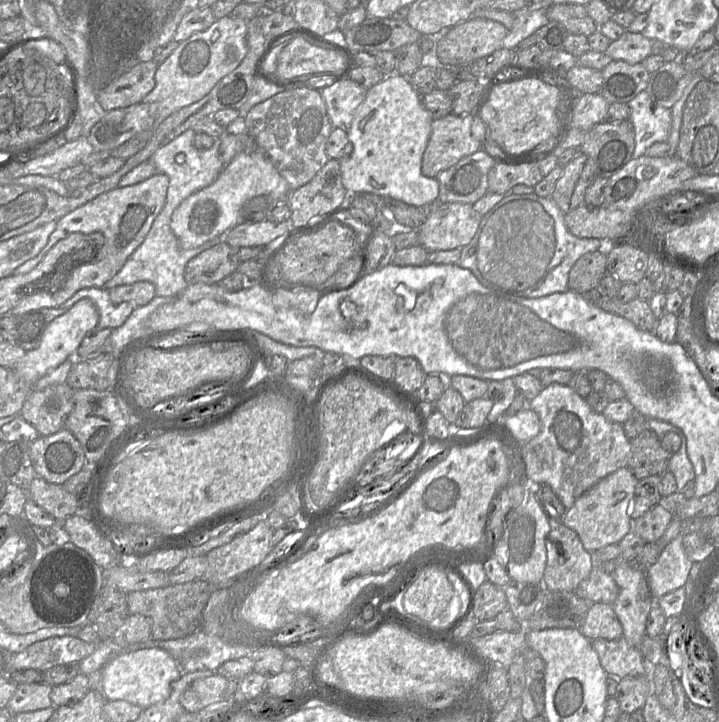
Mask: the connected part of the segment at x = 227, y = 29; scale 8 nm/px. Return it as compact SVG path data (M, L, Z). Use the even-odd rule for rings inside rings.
M231 15L216 19L205 31L196 32L180 42L170 56L158 64L155 87L142 100L148 104L155 124L205 97L223 77L240 65L247 53L247 21Z

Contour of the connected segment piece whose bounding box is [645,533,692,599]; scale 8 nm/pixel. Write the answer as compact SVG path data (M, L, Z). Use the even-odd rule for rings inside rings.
M680 533L662 550L658 560L646 572L648 587L654 599L686 584L692 562L683 548L684 533Z

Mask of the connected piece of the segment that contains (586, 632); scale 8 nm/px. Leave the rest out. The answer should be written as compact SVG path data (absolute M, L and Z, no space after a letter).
M591 604L584 623L582 634L590 640L616 640L623 637L622 626L610 604Z

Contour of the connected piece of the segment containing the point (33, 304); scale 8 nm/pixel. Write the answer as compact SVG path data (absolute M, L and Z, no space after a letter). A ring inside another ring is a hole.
M156 172L148 179L126 187L116 187L105 193L100 194L91 201L67 213L57 221L53 233L50 235L47 244L39 254L16 268L13 275L22 275L33 270L46 256L49 250L60 240L73 233L101 233L104 237L102 245L93 240L84 249L78 248L71 252L67 269L63 271L63 296L60 296L62 286L53 279L49 289L41 284L43 279L35 286L23 287L20 290L20 301L10 311L9 314L19 315L40 308L62 307L64 303L71 298L77 291L84 288L101 288L105 283L113 278L123 267L128 257L144 241L148 234L154 219L162 210L169 185L167 175ZM80 262L79 266L73 265ZM71 267L71 270L69 270ZM45 287L45 291L41 289Z

